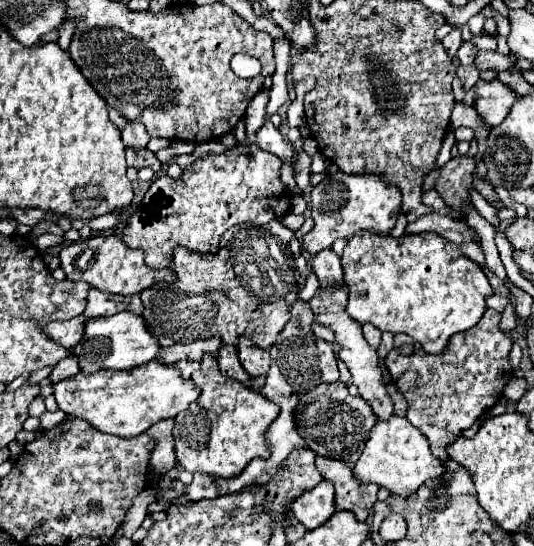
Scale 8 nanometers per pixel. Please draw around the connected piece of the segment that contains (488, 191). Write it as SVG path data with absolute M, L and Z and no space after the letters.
M476 168L473 173L473 186L495 208L502 205L493 187L476 175Z

